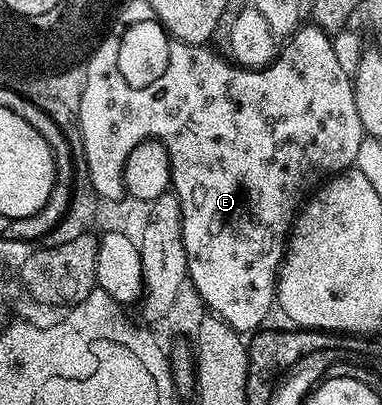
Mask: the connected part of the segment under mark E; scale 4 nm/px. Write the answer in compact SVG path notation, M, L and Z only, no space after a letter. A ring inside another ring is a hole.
M150 26L150 30L152 28L154 28L154 34L146 34L146 62L124 62L124 72L120 72L122 70L120 64L110 62L110 60L116 60L112 56L112 52L116 52L116 46L118 46L112 38L112 40L108 40L107 44L104 44L104 48L100 49L99 55L95 58L95 63L92 63L88 89L85 92L83 115L79 118L85 140L85 154L89 160L90 178L93 180L96 195L99 196L102 192L108 192L109 201L112 197L112 188L116 188L116 168L122 168L120 160L126 162L124 152L128 152L128 148L131 150L134 150L134 148L132 144L100 144L100 148L96 148L96 132L104 132L104 128L108 128L108 132L116 132L116 124L112 124L112 120L124 120L124 124L120 124L120 132L124 132L124 136L128 136L128 140L136 140L140 144L155 133L152 131L155 130L156 123L160 120L160 103L166 100L170 106L166 118L170 121L171 126L167 128L165 134L162 134L162 139L171 158L171 187L182 206L183 246L188 256L188 280L191 287L193 284L196 287L197 294L204 299L204 304L208 307L205 309L209 313L221 316L237 332L248 334L259 329L263 325L260 323L267 318L268 311L274 308L274 301L277 299L278 271L283 263L283 255L286 251L285 236L293 223L294 213L301 207L305 197L317 185L345 170L351 169L356 163L358 146L362 146L366 133L362 122L358 118L358 106L354 102L353 77L346 70L342 70L341 64L338 63L338 57L335 56L334 46L332 45L332 36L315 26L296 28L287 41L289 44L284 49L282 47L279 49L278 55L267 67L249 70L246 67L239 67L235 63L231 63L230 67L224 68L224 72L220 72L220 61L225 57L216 52L212 53L211 47L194 44L174 46L170 37L163 37L163 33L156 26ZM108 96L128 96L128 100L108 100Z

